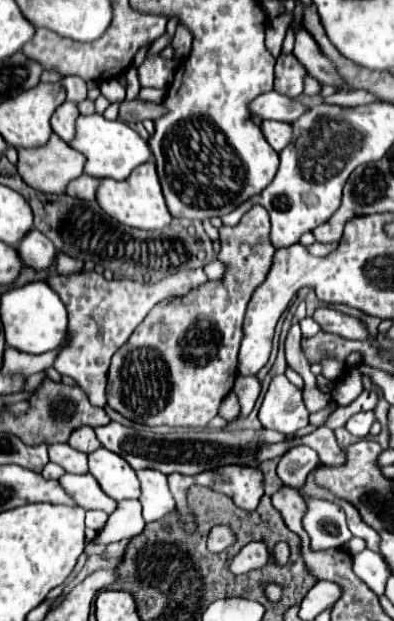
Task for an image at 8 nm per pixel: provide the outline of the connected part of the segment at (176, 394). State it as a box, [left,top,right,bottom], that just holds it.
[106,206,274,428]

